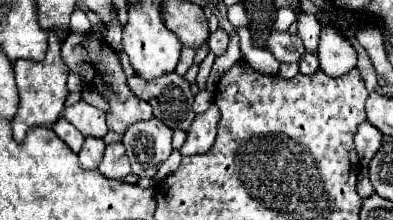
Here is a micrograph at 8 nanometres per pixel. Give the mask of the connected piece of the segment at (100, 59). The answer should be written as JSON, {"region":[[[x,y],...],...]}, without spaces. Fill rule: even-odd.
{"region":[[[68,33],[68,37],[62,43],[62,57],[70,71],[78,73],[90,87],[96,87],[100,91],[100,95],[104,95],[110,101],[110,113],[106,113],[110,131],[124,133],[128,129],[128,125],[152,117],[152,107],[148,107],[148,103],[142,103],[142,99],[136,99],[132,95],[130,87],[126,85],[126,77],[120,67],[120,61],[118,61],[118,53],[104,39],[94,37],[90,33],[88,35]]]}

